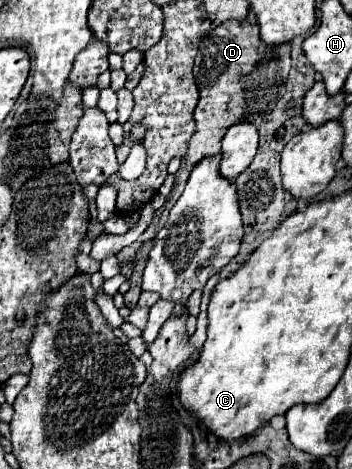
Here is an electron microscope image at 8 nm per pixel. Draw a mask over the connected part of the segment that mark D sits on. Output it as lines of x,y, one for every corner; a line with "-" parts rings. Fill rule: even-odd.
226,22
222,26
216,26
208,32
208,36
200,42
196,64
194,64
194,78
200,92
200,100
194,108
194,120
196,120
196,132
190,138
190,146
186,156
182,158
180,170
174,174
176,182
172,186
172,192
166,196
166,204
158,209
152,223
138,242
126,246
118,258
120,258
120,274
126,278
126,282
132,280
134,272
134,254
142,244
153,240
158,232
168,221
168,210
174,206
178,196
182,194
186,180
192,172
192,168
208,156
220,154
220,142
226,134
226,130
238,122
260,122
264,114
268,114
274,106
274,100
280,100
286,92
286,78
290,72
290,48
282,46
266,46
258,38
258,26
246,22
-
288,50
288,52
282,52
-
258,106
258,108
256,108

